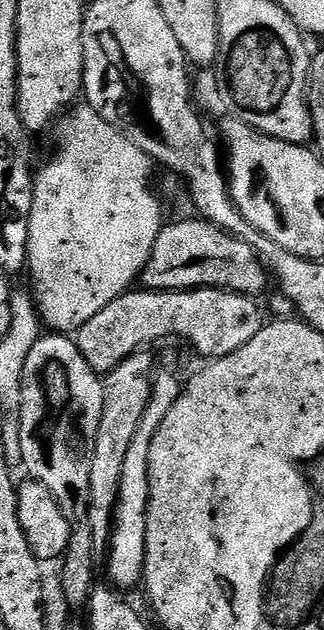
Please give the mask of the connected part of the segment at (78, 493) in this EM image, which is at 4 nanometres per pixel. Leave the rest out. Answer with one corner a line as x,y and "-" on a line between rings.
58,332
40,335
33,346
29,357
25,360
22,372
21,408
19,409
19,427
21,428
21,456
22,469
28,470
34,481
45,484
49,492
53,492
53,500
61,508
65,520
69,520
71,535
69,548
62,559
63,575
59,578
59,586
63,589
63,598
79,610
88,605
91,591
97,585
95,579
95,561
97,555
93,548
93,532
89,532
89,468
91,467
91,453
95,450
97,428
101,428
101,416
105,404
102,377
93,372
85,358
81,355
74,339

